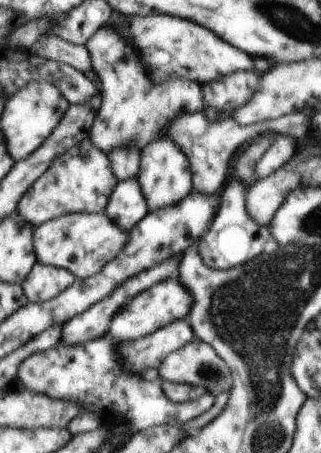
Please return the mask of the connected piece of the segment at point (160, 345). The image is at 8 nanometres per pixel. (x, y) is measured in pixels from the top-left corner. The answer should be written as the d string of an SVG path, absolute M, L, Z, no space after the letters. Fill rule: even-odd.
M187 320L170 322L151 334L132 341L115 343L116 353L124 360L124 368L139 375L146 368L158 368L168 354L194 340Z

